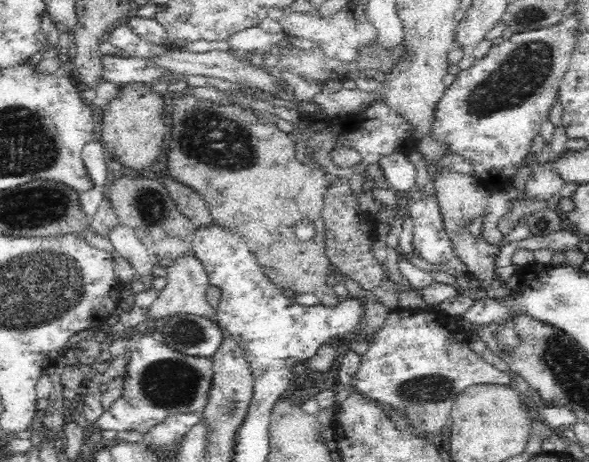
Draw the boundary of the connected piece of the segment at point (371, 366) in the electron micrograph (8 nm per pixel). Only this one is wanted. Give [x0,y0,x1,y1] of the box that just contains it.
[351,308,514,438]

